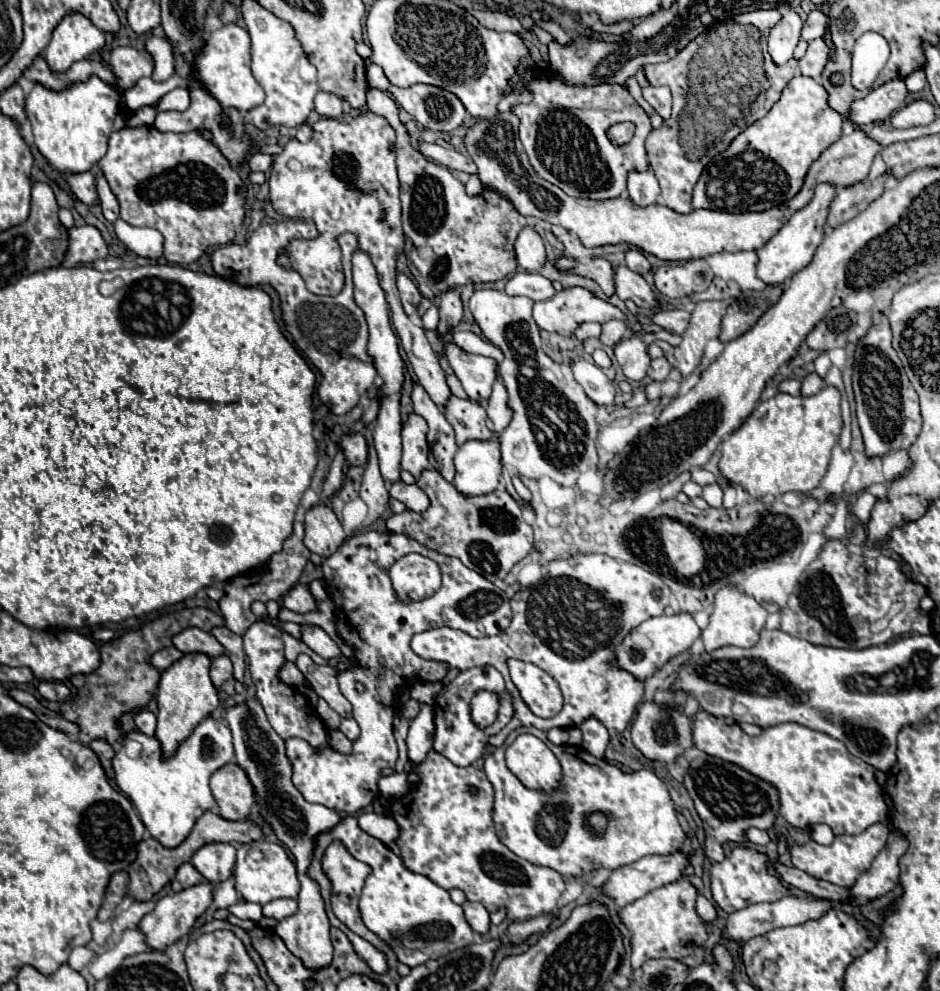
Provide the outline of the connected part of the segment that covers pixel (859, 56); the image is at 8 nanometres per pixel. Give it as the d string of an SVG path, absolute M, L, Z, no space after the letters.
M864 33L858 37L852 51L852 85L858 89L870 87L888 61L888 55L890 47L882 35Z

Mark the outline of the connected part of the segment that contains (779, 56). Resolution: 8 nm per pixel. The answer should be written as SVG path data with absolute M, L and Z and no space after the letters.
M790 11L786 13L776 27L770 29L768 35L768 53L776 65L784 65L792 59L792 51L800 41L802 31L802 19L798 13Z

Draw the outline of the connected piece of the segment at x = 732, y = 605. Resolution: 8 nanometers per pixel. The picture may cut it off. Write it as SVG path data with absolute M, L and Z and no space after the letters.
M730 585L730 587L720 589L714 599L714 613L710 615L710 625L702 631L704 649L716 651L726 645L754 647L758 643L758 637L760 637L760 631L764 627L766 617L768 617L768 611L764 607L760 607L760 603L754 601L752 597L740 593L736 587Z

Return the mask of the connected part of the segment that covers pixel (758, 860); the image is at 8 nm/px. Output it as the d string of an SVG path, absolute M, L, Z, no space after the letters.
M736 845L724 861L710 865L710 889L714 903L724 913L730 914L755 903L774 902L792 895L792 891L784 887L778 877L770 877L768 863L770 859L766 853L760 853L746 845Z

